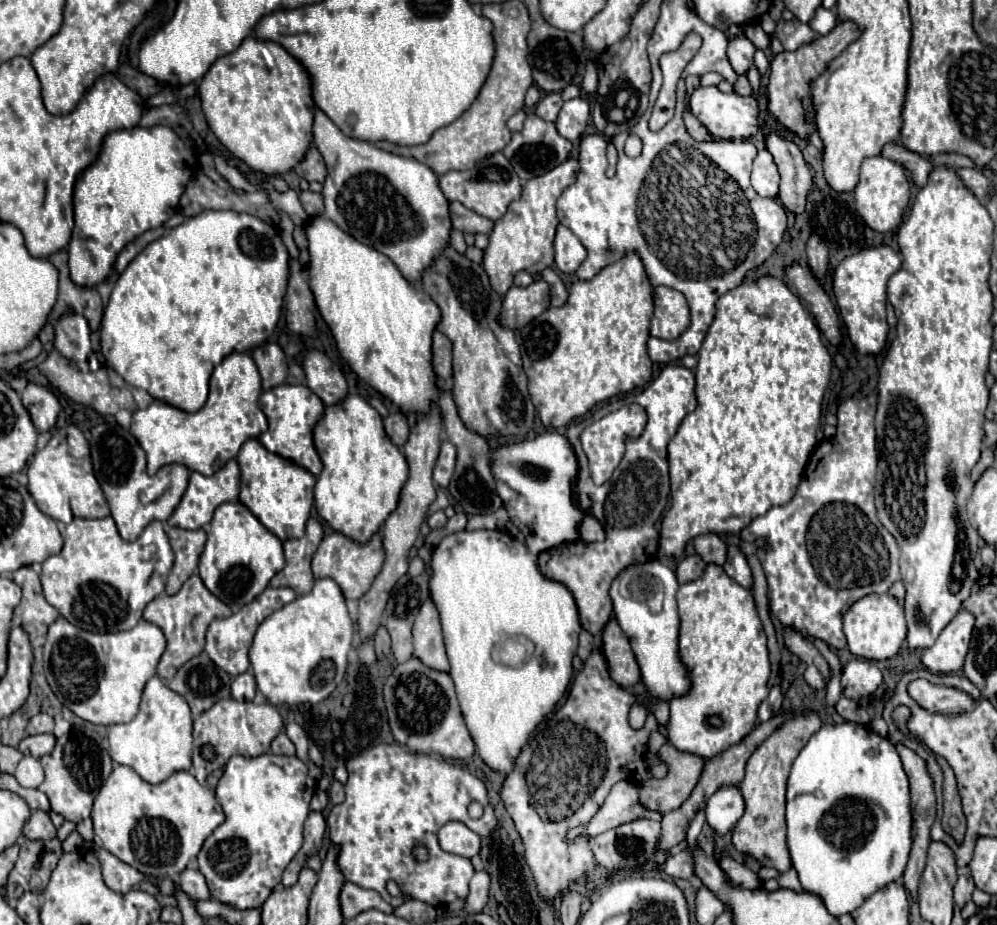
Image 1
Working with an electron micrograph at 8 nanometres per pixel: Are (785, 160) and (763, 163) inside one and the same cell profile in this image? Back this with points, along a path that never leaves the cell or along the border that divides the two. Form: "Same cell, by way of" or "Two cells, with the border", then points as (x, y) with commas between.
Two cells, with the border (766, 149), (774, 157), (774, 162), (779, 170), (780, 183), (777, 199)

